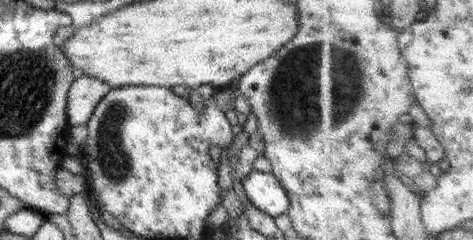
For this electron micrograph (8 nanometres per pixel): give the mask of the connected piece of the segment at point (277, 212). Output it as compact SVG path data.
M254 170L242 181L250 203L268 216L275 218L286 214L290 206L287 191L281 186L276 176Z

